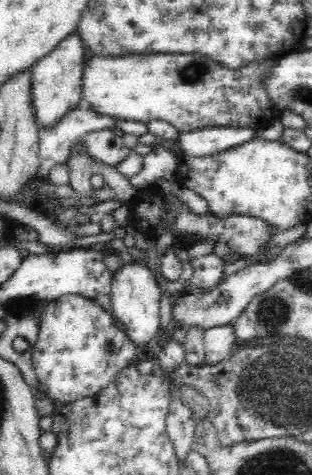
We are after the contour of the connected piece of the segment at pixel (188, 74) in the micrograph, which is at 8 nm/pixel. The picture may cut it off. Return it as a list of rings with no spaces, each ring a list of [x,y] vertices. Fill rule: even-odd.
[[[198,54],[94,55],[82,66],[81,103],[98,115],[118,120],[165,120],[179,132],[205,127],[265,128],[278,114],[261,85],[271,65],[261,60],[243,68],[223,68]]]

